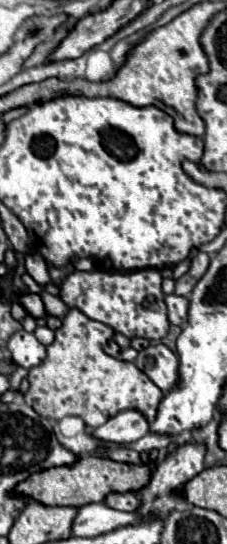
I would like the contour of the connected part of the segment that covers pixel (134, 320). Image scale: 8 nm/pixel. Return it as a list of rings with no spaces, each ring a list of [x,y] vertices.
[[[155,268],[133,270],[133,272],[71,272],[59,284],[59,298],[67,308],[77,308],[91,320],[111,326],[115,332],[127,338],[161,340],[169,332],[169,318],[165,306],[165,294],[161,290],[161,274]]]

